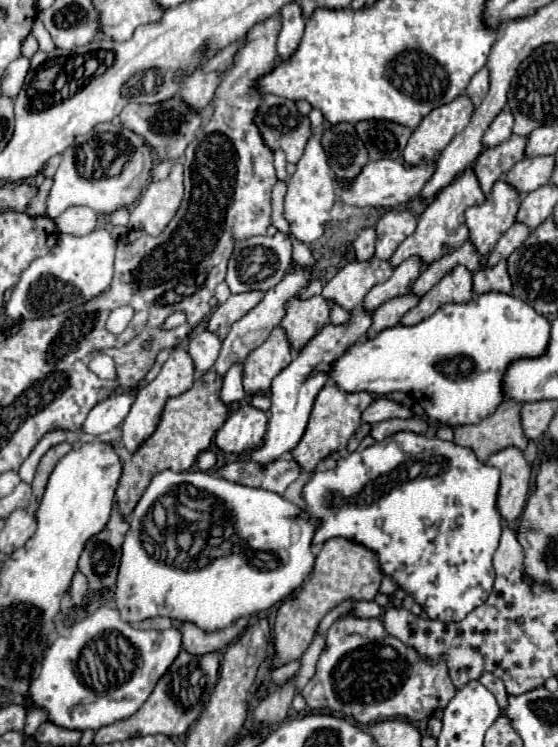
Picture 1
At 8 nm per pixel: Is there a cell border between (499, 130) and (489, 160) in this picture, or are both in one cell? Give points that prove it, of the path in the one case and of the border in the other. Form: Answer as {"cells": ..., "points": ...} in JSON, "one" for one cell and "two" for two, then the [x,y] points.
{"cells":"two","points":[[484,147],[494,148],[495,146],[498,146],[499,144],[505,142],[505,140],[509,140],[512,134]]}

